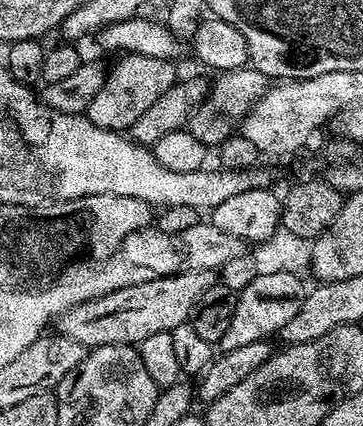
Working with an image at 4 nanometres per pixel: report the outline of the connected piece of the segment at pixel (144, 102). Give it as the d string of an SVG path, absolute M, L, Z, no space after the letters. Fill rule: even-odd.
M121 54L120 59L113 67L107 68L102 89L90 101L86 118L94 125L102 129L111 131L127 132L178 81L178 75L174 69L175 66L166 60L159 60L158 57L148 57L134 54Z

